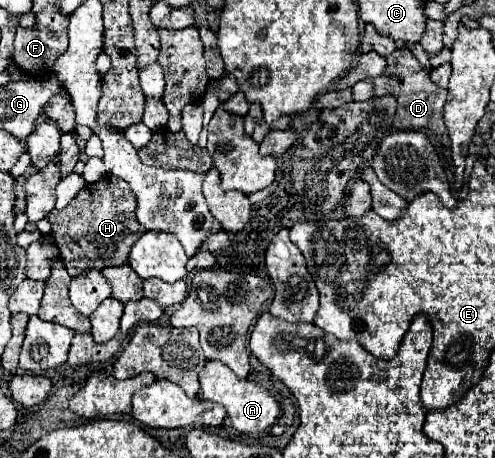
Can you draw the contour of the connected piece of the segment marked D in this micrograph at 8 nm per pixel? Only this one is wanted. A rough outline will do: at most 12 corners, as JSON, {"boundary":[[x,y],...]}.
{"boundary":[[408,48],[386,58],[382,76],[356,82],[354,100],[392,94],[394,128],[428,130],[448,146],[442,106]]}

